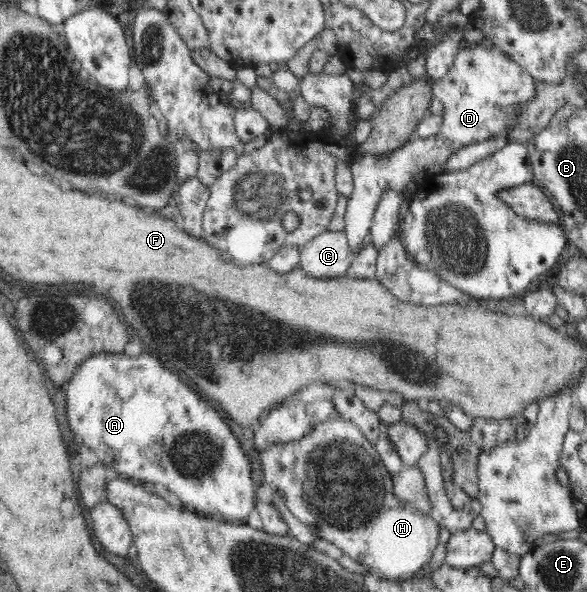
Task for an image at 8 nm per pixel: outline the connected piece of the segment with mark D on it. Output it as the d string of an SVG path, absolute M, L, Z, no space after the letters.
M479 44L460 48L451 68L448 68L447 74L442 79L433 82L431 86L431 93L445 107L442 115L443 124L437 135L427 136L426 139L410 138L407 144L380 155L367 155L367 153L359 155L356 151L352 153L350 168L351 174L353 174L354 187L344 214L344 231L351 250L357 252L361 248L363 240L369 234L373 224L374 212L381 196L383 196L383 192L391 189L400 193L403 187L407 186L418 173L432 172L435 166L443 166L444 161L458 148L499 135L505 135L505 138L508 139L508 132L516 125L518 108L534 97L535 87L536 80L531 74L507 56L507 53L499 47L495 47L493 44L487 47Z

